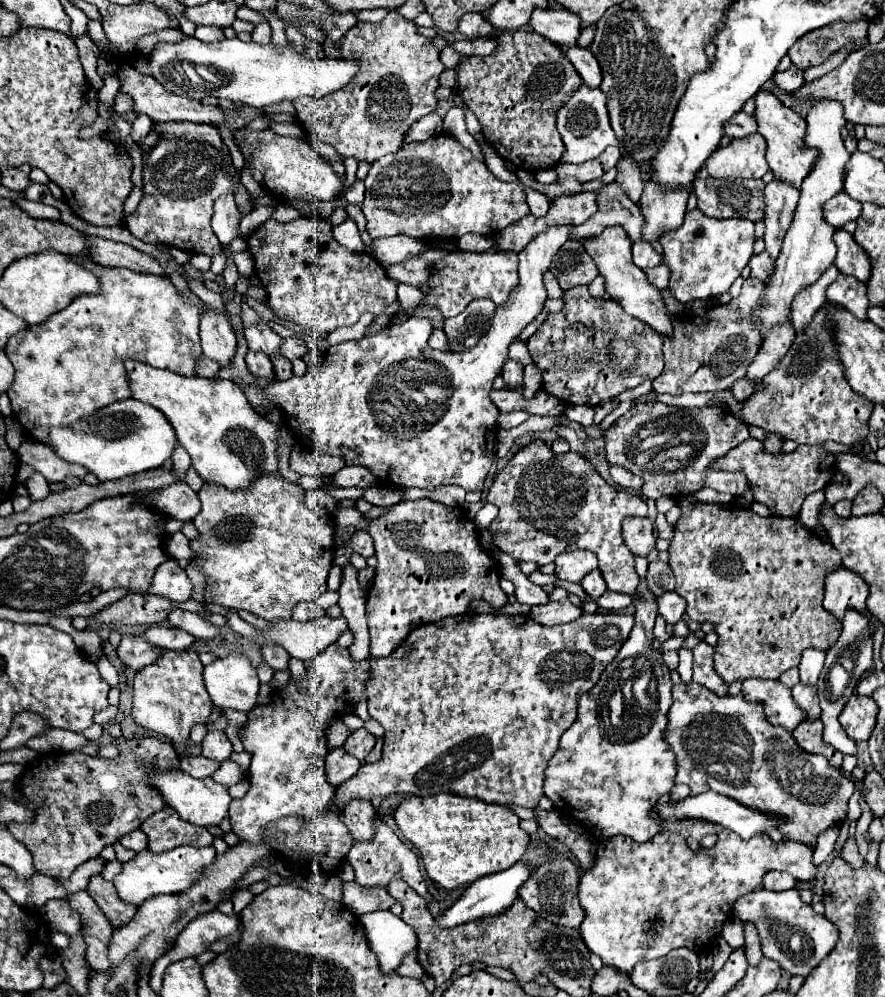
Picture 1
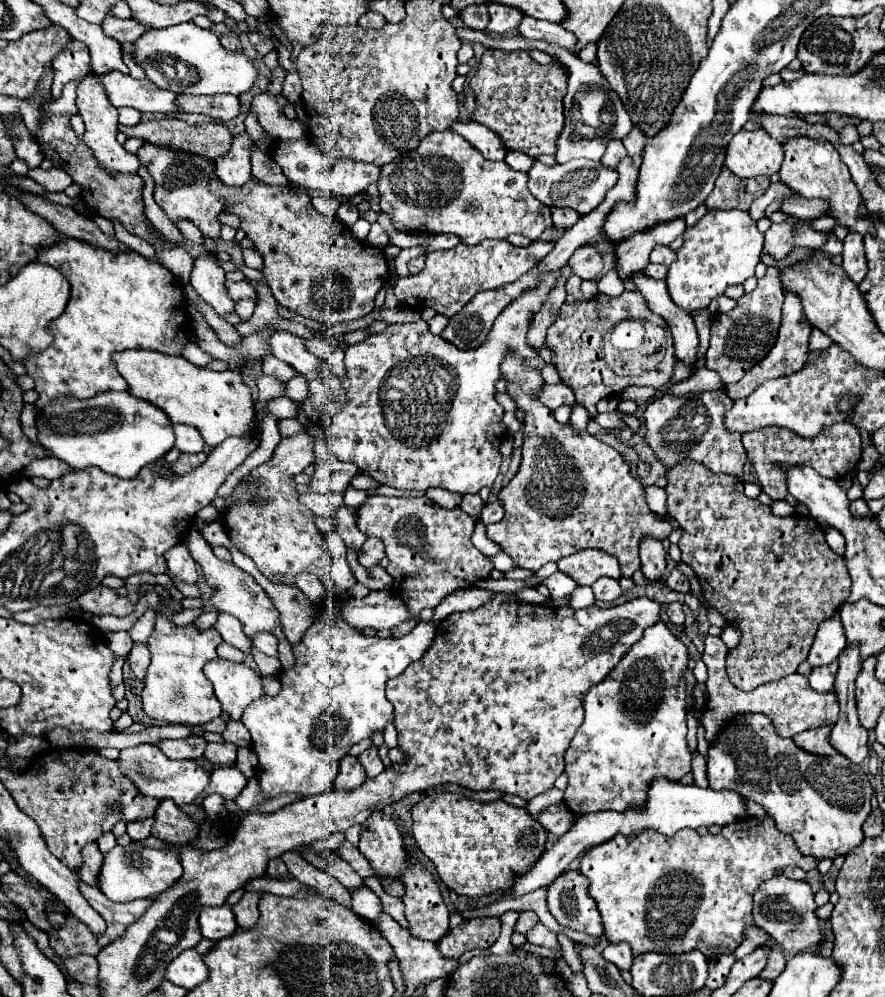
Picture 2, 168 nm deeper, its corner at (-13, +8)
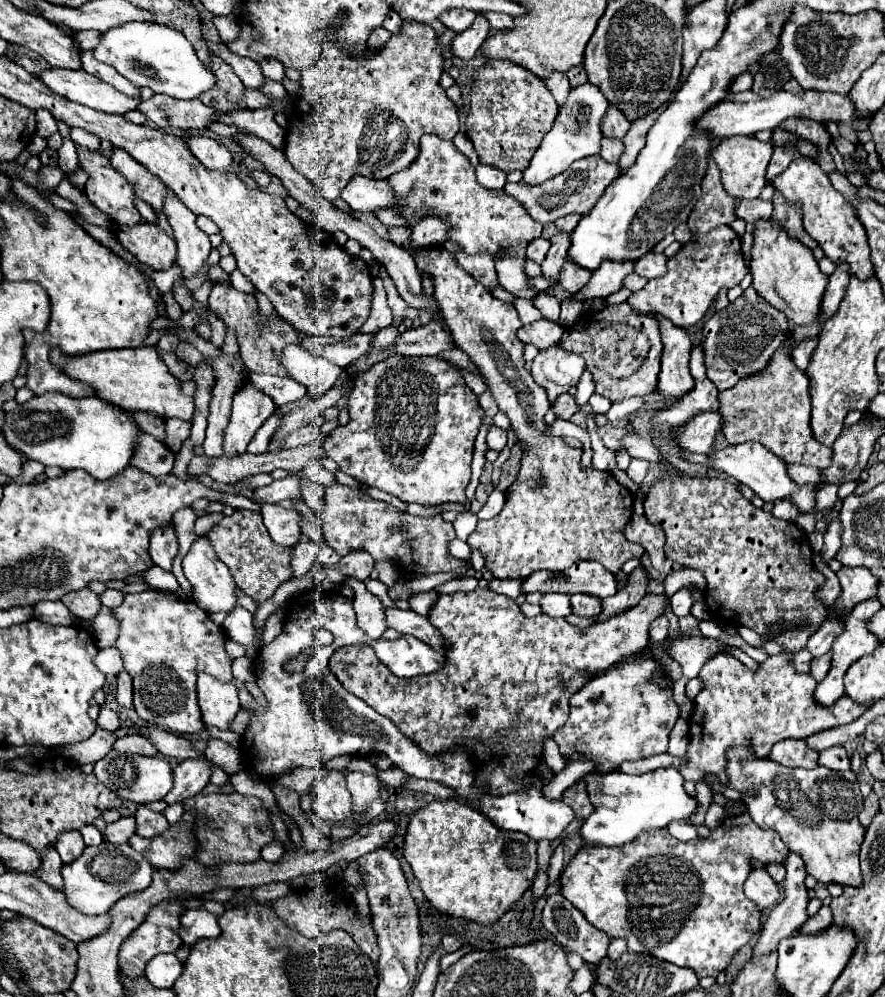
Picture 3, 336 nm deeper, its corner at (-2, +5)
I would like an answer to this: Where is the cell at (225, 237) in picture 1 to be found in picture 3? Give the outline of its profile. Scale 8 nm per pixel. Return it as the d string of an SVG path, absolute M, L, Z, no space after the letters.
M191 136L187 140L187 146L191 154L209 170L219 170L227 172L233 166L233 156L231 152L219 144L213 138L203 138L203 136Z

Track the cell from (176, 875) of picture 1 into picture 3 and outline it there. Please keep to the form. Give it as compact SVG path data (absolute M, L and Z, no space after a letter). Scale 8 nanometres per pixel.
M101 842L97 848L85 848L83 854L61 866L63 876L63 894L67 902L81 914L107 914L109 908L133 892L145 890L151 884L153 866L143 860L129 844L111 844Z

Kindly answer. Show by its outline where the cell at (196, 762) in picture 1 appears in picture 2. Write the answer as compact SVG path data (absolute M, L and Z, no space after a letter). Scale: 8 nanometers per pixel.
M190 735L186 739L166 739L158 743L162 753L170 759L200 759L206 751L206 739L198 735Z

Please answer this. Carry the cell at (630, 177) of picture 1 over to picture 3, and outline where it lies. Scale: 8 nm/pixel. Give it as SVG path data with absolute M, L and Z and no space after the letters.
M609 104L607 112L603 116L603 130L601 130L601 134L607 136L607 138L619 138L621 140L629 126L631 126L631 122L625 118L625 114Z

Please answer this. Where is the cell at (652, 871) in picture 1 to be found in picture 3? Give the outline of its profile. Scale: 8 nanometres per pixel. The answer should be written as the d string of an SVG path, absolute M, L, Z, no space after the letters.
M743 812L739 816L725 818L723 826L715 828L705 840L695 838L691 842L681 842L667 830L649 830L621 848L583 846L561 870L559 882L563 898L581 910L589 924L603 930L611 938L631 940L631 936L637 936L641 954L651 954L675 966L691 968L697 978L717 978L719 972L729 968L739 948L743 948L761 928L759 908L743 894L743 882L751 872L751 866L783 862L785 856L787 846L779 834L759 828L753 818Z

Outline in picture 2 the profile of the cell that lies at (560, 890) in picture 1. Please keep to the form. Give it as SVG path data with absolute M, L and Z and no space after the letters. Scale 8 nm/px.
M578 871L562 873L548 885L548 909L560 925L602 937L602 921L588 895L588 885L588 879Z

